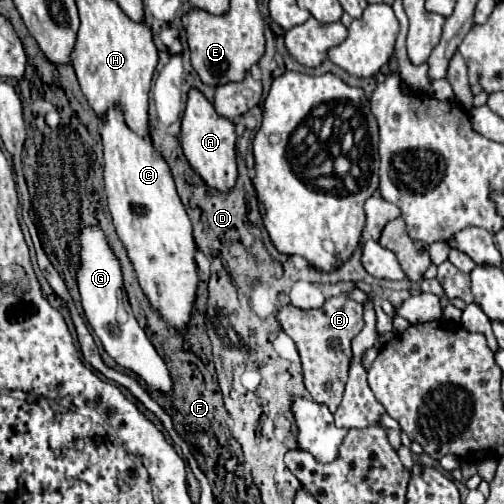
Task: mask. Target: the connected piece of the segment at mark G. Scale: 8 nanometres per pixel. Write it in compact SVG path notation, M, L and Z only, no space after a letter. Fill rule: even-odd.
M85 226L79 234L79 268L77 268L77 286L81 292L81 304L83 312L87 316L89 326L99 336L105 352L123 368L133 370L137 376L141 376L153 390L159 390L163 394L169 394L173 388L169 370L161 356L155 352L153 344L149 342L145 330L137 324L127 300L125 300L125 286L123 286L123 272L117 256L113 254L109 240L105 232L99 226ZM119 300L125 300L125 308L129 312L129 320L125 324L119 324L115 320L115 312L119 306Z

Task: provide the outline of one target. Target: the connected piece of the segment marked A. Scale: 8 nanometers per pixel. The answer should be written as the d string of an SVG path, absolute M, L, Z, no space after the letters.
M189 90L189 100L185 114L181 118L181 146L185 152L185 158L191 162L191 168L207 182L207 186L227 192L237 180L237 152L235 152L235 126L231 120L219 116L213 108L213 104L197 90Z

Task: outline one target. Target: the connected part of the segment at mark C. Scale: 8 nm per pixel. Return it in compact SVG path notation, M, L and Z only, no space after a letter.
M109 108L101 116L101 142L103 142L103 166L105 166L105 192L109 200L109 212L113 216L113 224L117 230L117 236L127 248L127 254L135 266L135 272L139 276L139 284L149 298L151 306L161 314L161 318L177 328L179 332L185 332L191 316L191 308L195 302L195 292L199 284L197 276L197 264L193 258L195 252L195 240L191 234L191 220L183 208L183 202L175 190L175 182L169 170L169 164L165 158L157 152L157 148L147 140L137 136L123 118L123 112L119 108Z

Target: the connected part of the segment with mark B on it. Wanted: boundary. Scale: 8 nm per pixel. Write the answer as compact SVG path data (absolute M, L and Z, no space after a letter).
M335 296L325 300L325 304L315 310L301 310L287 304L277 312L277 320L299 350L305 388L311 392L315 402L323 402L331 412L335 412L343 398L353 358L351 340L363 328L363 306L351 298Z

